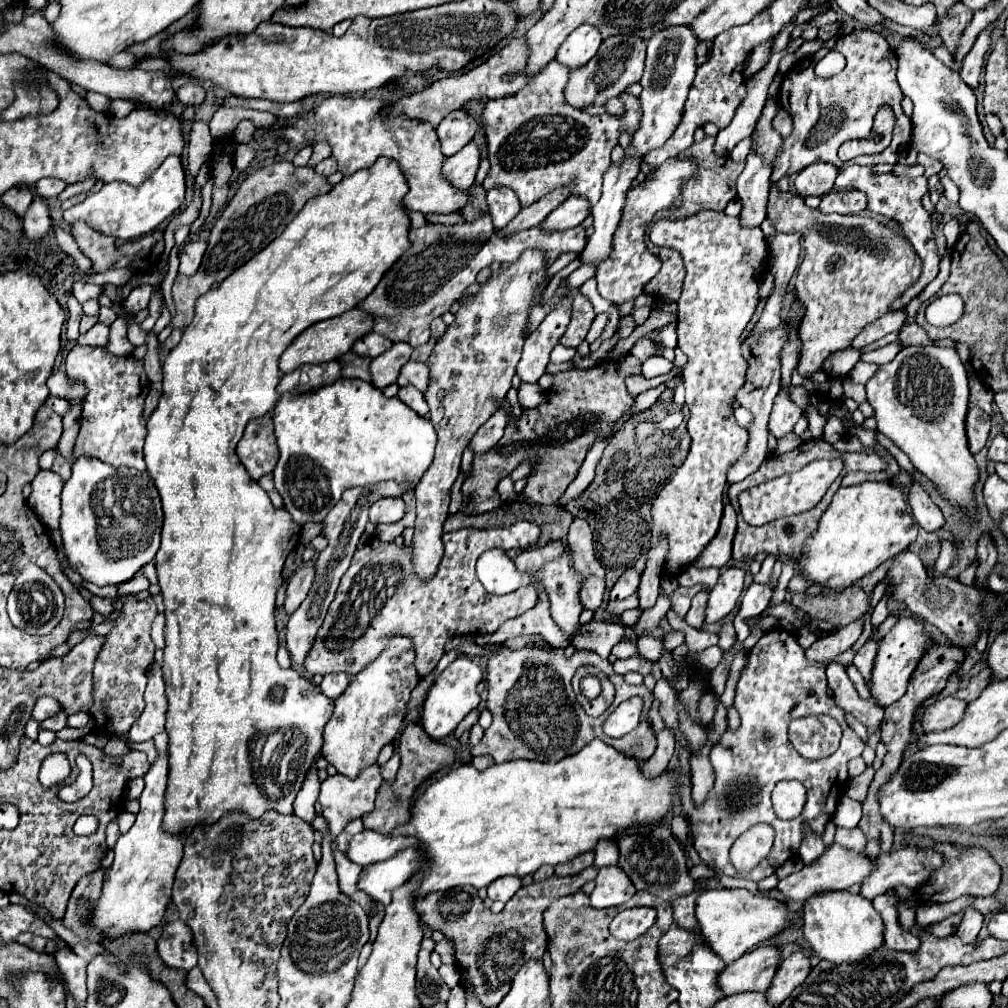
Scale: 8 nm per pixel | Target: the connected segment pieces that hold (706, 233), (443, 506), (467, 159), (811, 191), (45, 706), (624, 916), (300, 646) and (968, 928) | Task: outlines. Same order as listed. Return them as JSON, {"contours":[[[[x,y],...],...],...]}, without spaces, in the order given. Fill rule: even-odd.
{"contours":[[[[716,210],[698,212],[688,220],[658,220],[650,232],[650,240],[658,246],[670,246],[680,250],[686,266],[684,290],[678,300],[678,346],[688,356],[682,374],[686,388],[686,406],[690,412],[686,426],[692,438],[692,446],[676,476],[652,500],[650,508],[650,546],[656,546],[662,538],[666,538],[668,552],[664,558],[664,576],[676,578],[696,560],[696,556],[700,556],[700,552],[716,536],[724,508],[722,494],[728,482],[728,468],[732,468],[732,464],[744,454],[744,448],[748,446],[748,432],[738,426],[732,404],[736,400],[736,392],[746,380],[748,362],[742,356],[742,332],[758,304],[758,280],[766,272],[768,246],[760,228],[742,228],[738,224],[738,218]]],[[[526,250],[514,264],[510,264],[506,270],[500,270],[498,274],[492,274],[492,278],[480,288],[474,302],[462,306],[456,312],[456,322],[448,326],[442,340],[434,346],[432,356],[428,358],[430,364],[430,386],[424,392],[424,398],[430,406],[430,422],[436,428],[438,444],[434,452],[434,460],[428,468],[428,472],[422,476],[420,484],[414,488],[416,496],[416,532],[412,538],[414,544],[414,572],[420,578],[430,578],[438,562],[444,554],[442,546],[442,524],[448,516],[448,504],[450,504],[450,488],[454,480],[460,474],[460,458],[464,448],[468,446],[470,438],[476,434],[476,430],[498,410],[500,400],[506,396],[512,376],[516,374],[516,364],[522,354],[524,344],[524,328],[528,322],[528,310],[532,306],[532,298],[536,294],[536,286],[546,276],[546,256],[540,250]]],[[[472,140],[460,152],[446,158],[444,176],[448,180],[452,180],[452,184],[456,188],[464,190],[474,184],[474,176],[476,176],[478,166],[480,166],[480,150],[478,150],[478,144]]],[[[814,162],[812,166],[804,168],[796,180],[794,186],[802,198],[806,196],[824,196],[832,190],[834,180],[838,176],[838,168],[834,164]]],[[[44,696],[42,700],[36,702],[36,708],[32,710],[32,718],[34,718],[36,722],[42,722],[42,720],[46,720],[48,716],[54,716],[54,712],[58,712],[60,708],[62,708],[62,706],[60,706],[58,700]]],[[[628,908],[610,922],[610,934],[616,940],[630,942],[644,936],[644,932],[648,932],[654,922],[656,922],[654,908]]],[[[392,480],[380,482],[380,484],[376,484],[376,488],[348,488],[348,492],[342,494],[340,502],[324,518],[322,534],[326,534],[326,538],[328,538],[328,548],[318,554],[318,560],[316,560],[316,568],[318,568],[316,582],[314,582],[308,598],[290,616],[288,630],[286,630],[286,646],[288,646],[288,652],[290,652],[292,664],[296,668],[304,666],[304,660],[306,660],[308,652],[312,650],[312,642],[316,640],[316,632],[320,630],[320,624],[322,624],[322,620],[326,616],[326,610],[328,610],[330,602],[334,600],[338,582],[340,582],[342,574],[346,572],[346,568],[350,566],[352,554],[356,552],[358,540],[360,540],[360,536],[364,532],[364,526],[368,522],[370,504],[380,500],[380,498],[386,498],[386,496],[402,496],[402,494],[404,494],[404,488],[400,488],[400,484],[396,484]]],[[[964,908],[960,914],[962,914],[962,922],[960,922],[956,934],[960,936],[960,940],[964,940],[964,944],[970,944],[978,938],[978,932],[984,924],[984,916],[980,916],[976,912],[976,908]]]]}

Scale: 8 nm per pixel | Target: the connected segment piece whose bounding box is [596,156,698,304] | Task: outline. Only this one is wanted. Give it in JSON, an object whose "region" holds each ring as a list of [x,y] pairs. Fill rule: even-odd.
{"region":[[[676,156],[672,160],[666,160],[660,168],[656,168],[652,174],[648,174],[638,186],[632,186],[626,192],[626,206],[624,206],[622,220],[620,220],[620,226],[614,236],[612,254],[596,270],[598,292],[602,298],[612,300],[614,304],[624,304],[624,302],[636,298],[638,294],[642,294],[644,284],[660,272],[660,258],[656,254],[652,254],[644,242],[646,226],[652,222],[656,212],[678,208],[682,204],[684,180],[688,180],[688,176],[694,176],[696,168],[698,168],[696,160]]]}

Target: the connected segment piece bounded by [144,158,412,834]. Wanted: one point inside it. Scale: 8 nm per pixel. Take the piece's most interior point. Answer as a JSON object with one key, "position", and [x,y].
{"position":[223,546]}

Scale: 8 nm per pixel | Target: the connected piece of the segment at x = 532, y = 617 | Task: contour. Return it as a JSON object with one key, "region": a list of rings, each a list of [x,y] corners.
{"region":[[[536,580],[532,582],[532,586],[538,592],[538,602],[532,610],[524,612],[522,616],[504,622],[492,636],[478,636],[476,642],[478,644],[502,644],[506,638],[514,638],[520,634],[540,634],[552,648],[566,648],[570,644],[570,636],[564,636],[564,632],[556,626],[556,622],[550,616],[550,604],[548,604],[548,592],[544,592],[544,588],[540,588],[540,584],[536,584]]]}

